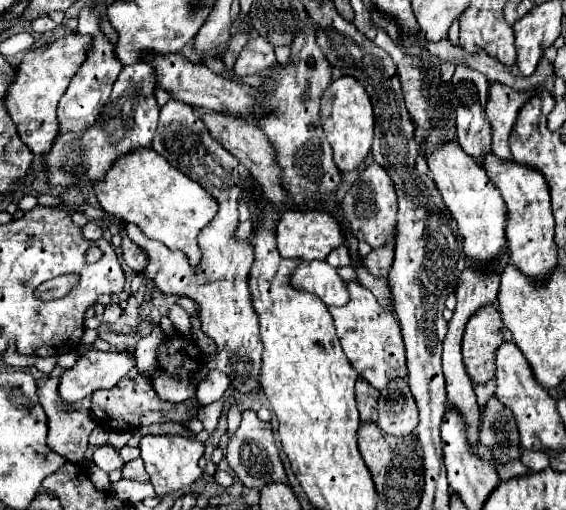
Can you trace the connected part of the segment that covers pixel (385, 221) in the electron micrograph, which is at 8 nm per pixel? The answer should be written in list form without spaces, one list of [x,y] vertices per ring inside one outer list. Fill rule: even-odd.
[[[370,164],[360,172],[360,180],[352,184],[342,200],[342,212],[348,222],[348,228],[358,240],[368,242],[372,248],[380,248],[382,244],[396,244],[396,192],[390,176],[378,164]]]

